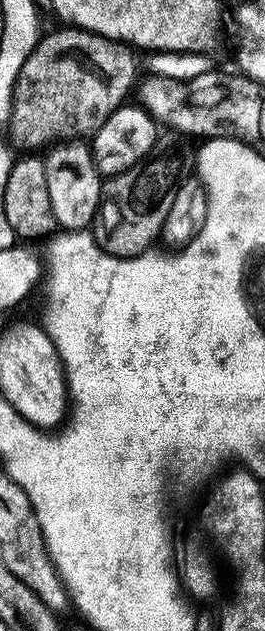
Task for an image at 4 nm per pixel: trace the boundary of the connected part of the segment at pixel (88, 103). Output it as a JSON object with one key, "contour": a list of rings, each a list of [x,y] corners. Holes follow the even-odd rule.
{"contour":[[[71,25],[59,29],[49,35],[47,32],[33,50],[36,55],[36,149],[47,148],[52,138],[91,136],[106,118],[105,112],[100,112],[104,103],[123,104],[131,91],[133,94],[141,74],[137,52],[129,44],[92,35]],[[71,51],[88,55],[92,64],[87,67]]]}

